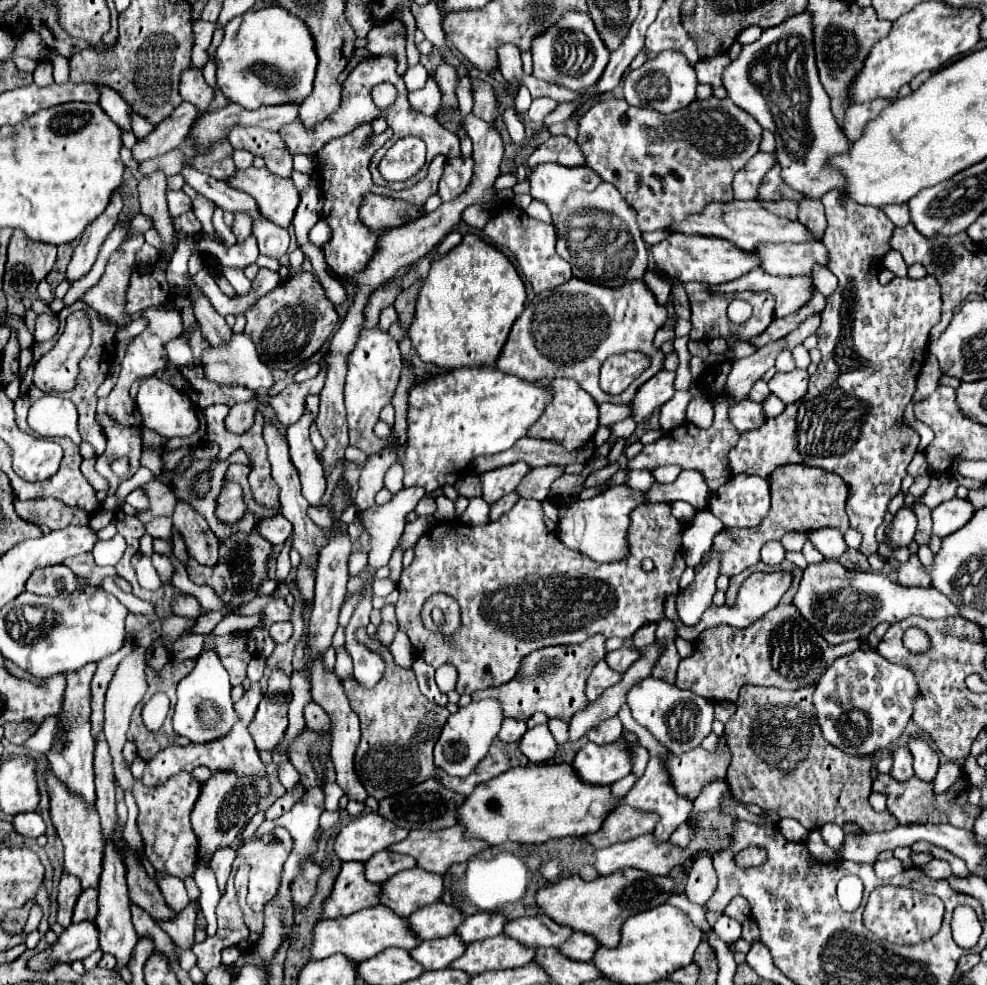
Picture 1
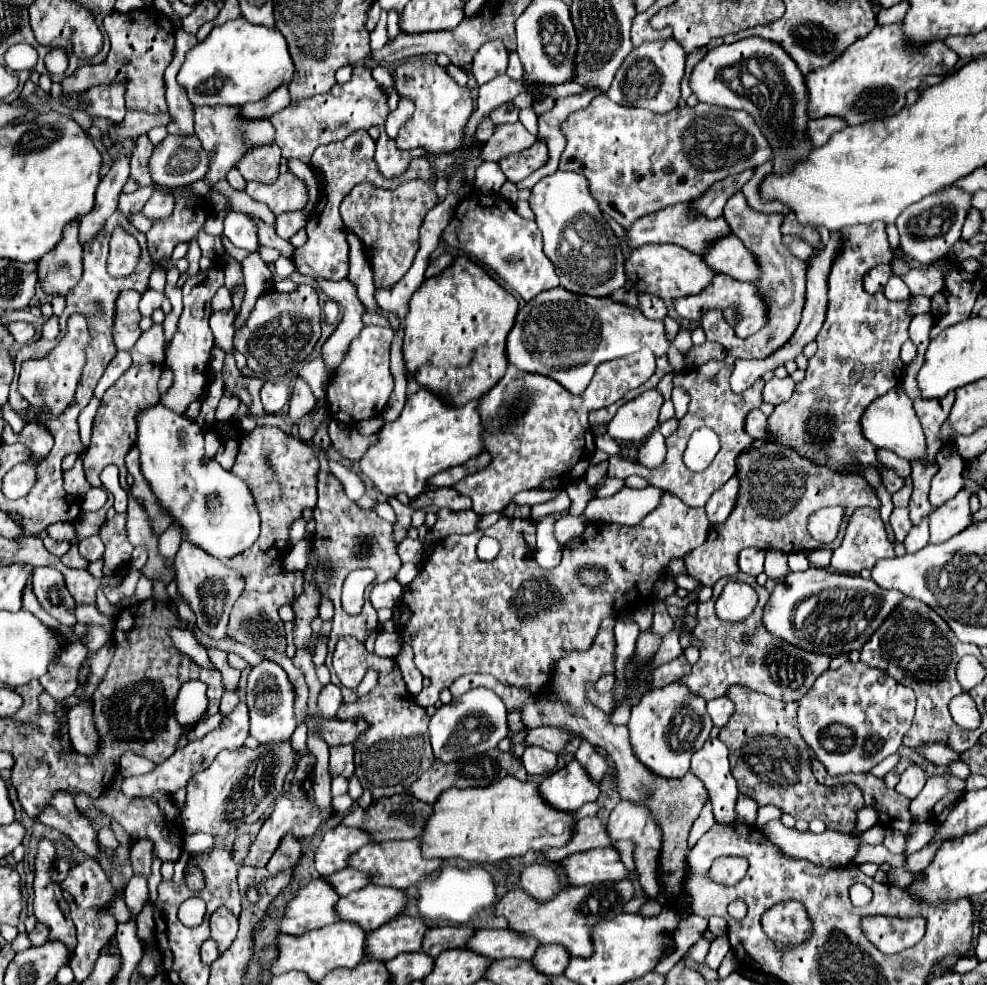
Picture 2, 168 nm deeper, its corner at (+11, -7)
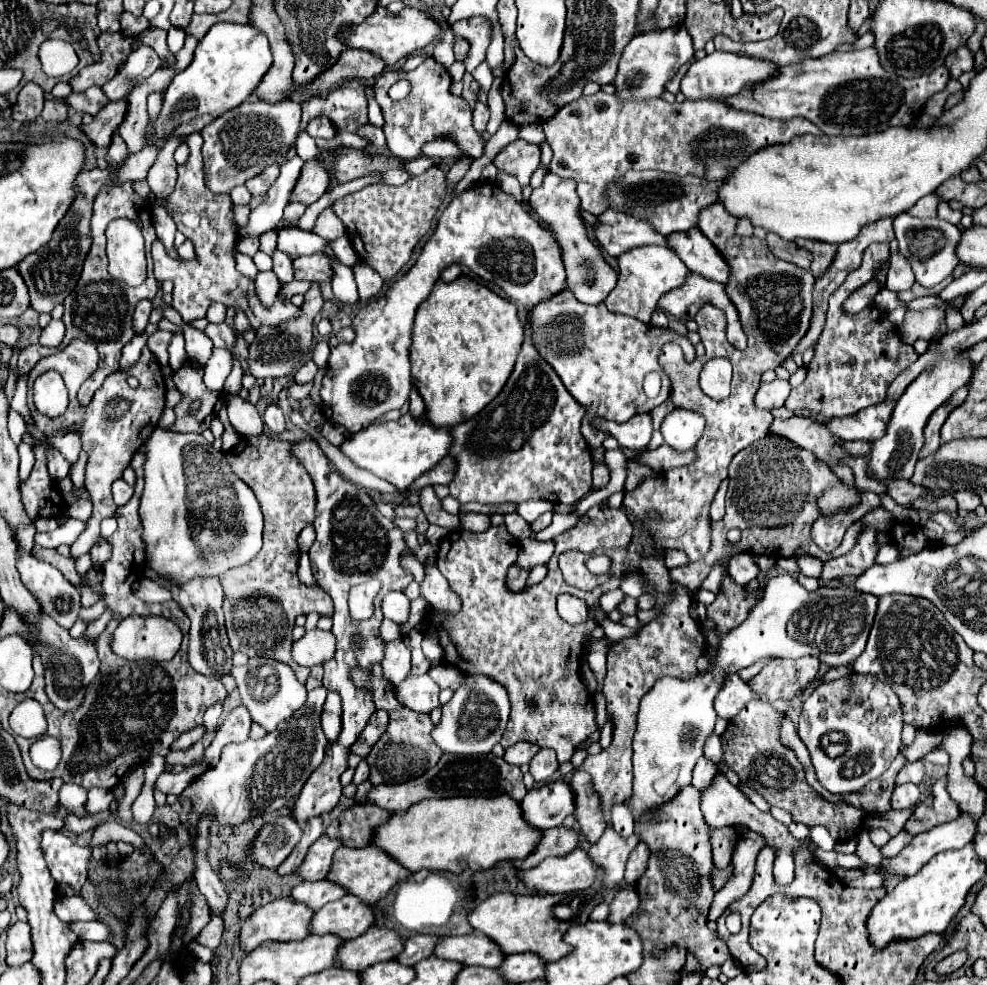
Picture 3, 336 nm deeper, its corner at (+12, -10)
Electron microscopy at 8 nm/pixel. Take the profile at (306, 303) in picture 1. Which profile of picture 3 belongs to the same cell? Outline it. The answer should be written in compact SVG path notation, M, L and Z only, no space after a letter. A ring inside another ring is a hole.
M314 283L304 293L304 307L302 307L302 319L294 319L290 323L284 323L282 327L268 327L262 325L256 329L256 341L250 345L250 373L254 377L284 377L292 375L306 359L310 357L310 345L312 345L312 319L322 309L322 293L320 285Z

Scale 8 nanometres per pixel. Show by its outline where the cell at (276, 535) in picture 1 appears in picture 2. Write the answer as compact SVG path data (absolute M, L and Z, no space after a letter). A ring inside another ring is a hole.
M161 402L145 408L137 414L137 448L141 450L143 476L149 480L151 490L163 504L163 508L173 516L173 520L181 522L181 528L187 534L185 540L197 544L215 558L233 558L235 554L241 554L255 544L255 540L259 538L259 514L253 496L243 480L223 470L217 462L203 464L203 430L197 422L179 416L177 412L165 408Z

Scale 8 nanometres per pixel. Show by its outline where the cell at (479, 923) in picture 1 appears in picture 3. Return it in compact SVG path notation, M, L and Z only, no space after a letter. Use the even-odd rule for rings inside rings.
M414 935L414 937L406 939L404 949L396 955L396 961L402 963L402 965L412 967L414 963L432 955L436 939L438 939L436 935Z

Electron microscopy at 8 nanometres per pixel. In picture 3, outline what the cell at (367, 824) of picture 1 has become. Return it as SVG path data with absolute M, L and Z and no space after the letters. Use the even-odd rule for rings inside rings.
M322 835L310 849L308 855L304 859L304 863L296 869L296 873L300 875L302 881L320 881L326 877L326 871L330 871L330 863L332 863L332 855L340 845L336 843L336 839L330 839L326 835Z

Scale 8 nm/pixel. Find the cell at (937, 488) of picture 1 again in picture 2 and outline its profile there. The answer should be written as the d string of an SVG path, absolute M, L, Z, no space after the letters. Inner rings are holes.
M939 450L937 464L939 464L939 472L933 476L931 492L929 492L929 502L933 508L939 508L941 504L945 504L963 488L963 480L961 480L963 460L957 452Z

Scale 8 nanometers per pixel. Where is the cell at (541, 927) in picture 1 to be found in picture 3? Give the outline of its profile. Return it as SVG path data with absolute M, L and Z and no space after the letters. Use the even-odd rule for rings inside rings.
M462 935L462 937L440 937L434 947L434 955L440 959L450 959L460 965L478 967L498 967L504 955L486 939L486 935Z

